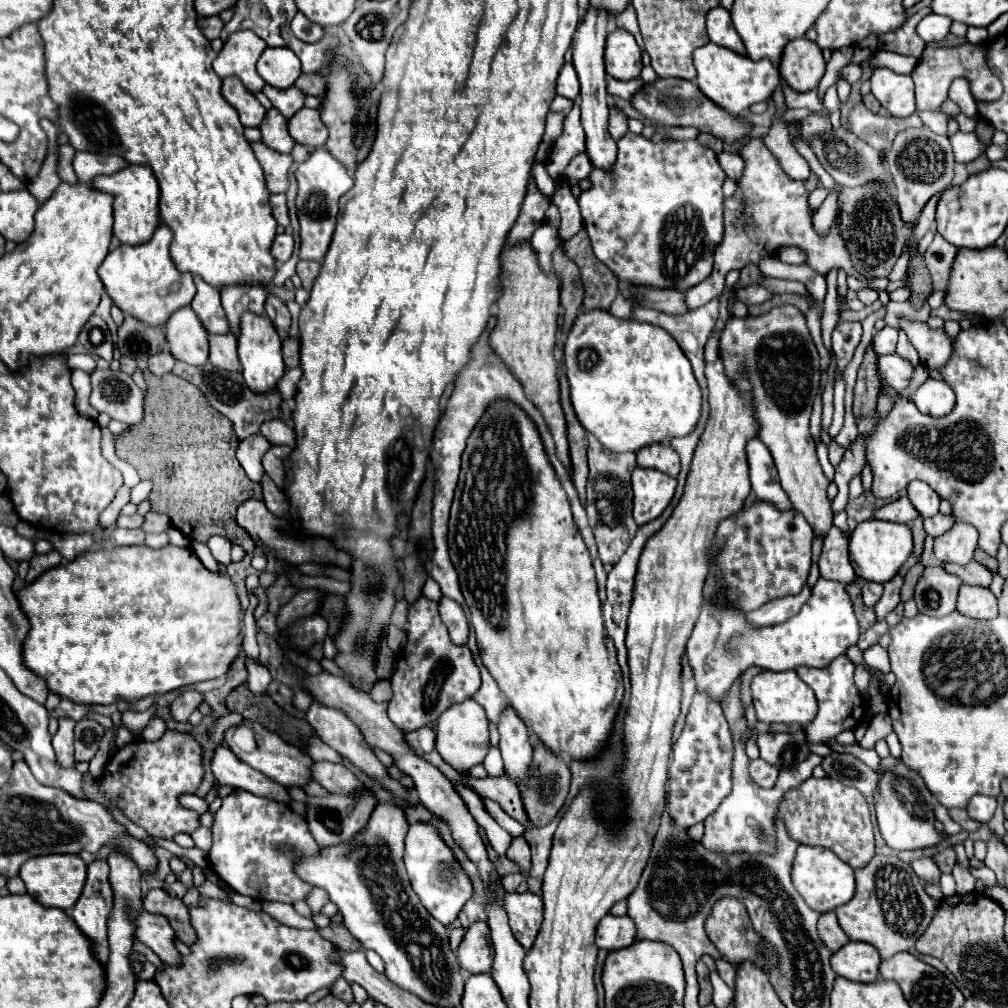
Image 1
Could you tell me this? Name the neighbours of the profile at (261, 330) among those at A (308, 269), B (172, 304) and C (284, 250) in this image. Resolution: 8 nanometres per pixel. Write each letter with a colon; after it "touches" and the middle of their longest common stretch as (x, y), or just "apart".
A: apart
B: apart
C: apart

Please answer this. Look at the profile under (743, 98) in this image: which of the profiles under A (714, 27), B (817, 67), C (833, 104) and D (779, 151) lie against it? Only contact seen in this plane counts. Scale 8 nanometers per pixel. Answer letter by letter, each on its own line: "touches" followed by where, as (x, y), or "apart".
A: touches (727, 47)
B: touches (779, 74)
C: apart
D: touches (774, 89)

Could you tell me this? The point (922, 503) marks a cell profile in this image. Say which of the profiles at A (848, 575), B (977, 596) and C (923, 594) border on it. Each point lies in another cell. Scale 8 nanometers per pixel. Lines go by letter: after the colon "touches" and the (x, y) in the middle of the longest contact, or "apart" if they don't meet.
A: apart
B: apart
C: apart

